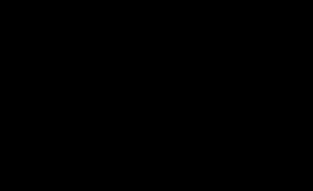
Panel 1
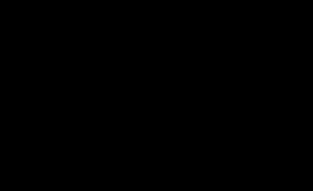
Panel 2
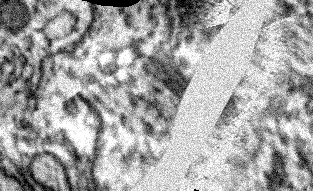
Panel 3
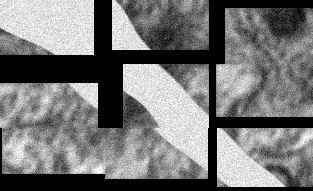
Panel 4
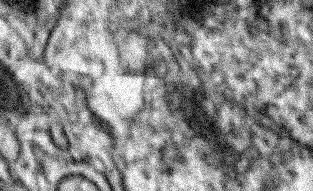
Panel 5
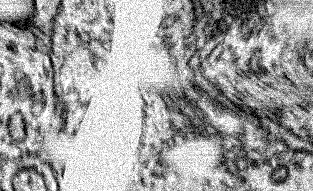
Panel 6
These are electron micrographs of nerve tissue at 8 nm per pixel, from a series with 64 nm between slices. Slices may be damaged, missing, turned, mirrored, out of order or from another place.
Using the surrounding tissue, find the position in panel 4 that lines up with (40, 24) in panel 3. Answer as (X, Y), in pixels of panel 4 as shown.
(257, 23)

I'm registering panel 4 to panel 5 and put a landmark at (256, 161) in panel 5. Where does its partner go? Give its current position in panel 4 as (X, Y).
(69, 134)

